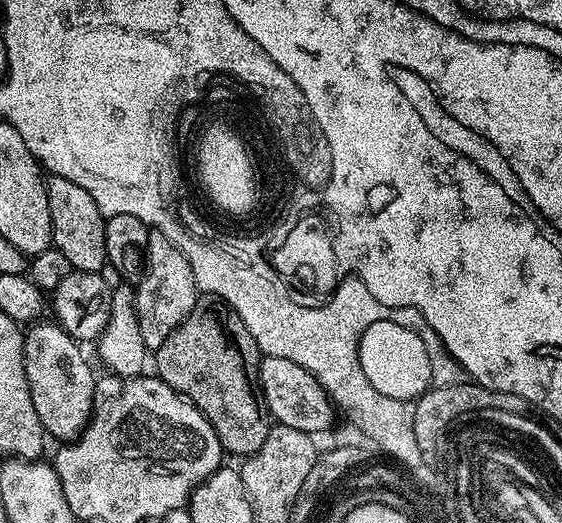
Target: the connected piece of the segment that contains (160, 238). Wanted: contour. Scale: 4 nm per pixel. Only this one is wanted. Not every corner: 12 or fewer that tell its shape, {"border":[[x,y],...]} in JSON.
{"border":[[155,229],[135,284],[138,329],[160,347],[194,309],[190,261]]}

